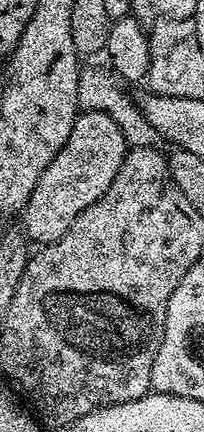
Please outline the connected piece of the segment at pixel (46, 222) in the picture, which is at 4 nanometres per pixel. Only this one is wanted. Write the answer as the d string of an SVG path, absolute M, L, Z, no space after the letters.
M85 110L77 113L74 128L70 128L70 140L66 140L62 152L50 160L46 172L42 172L42 180L38 180L23 208L22 229L29 243L47 244L66 236L66 228L74 224L76 217L114 184L114 176L118 176L118 168L122 168L122 160L129 149L122 130L106 112Z

